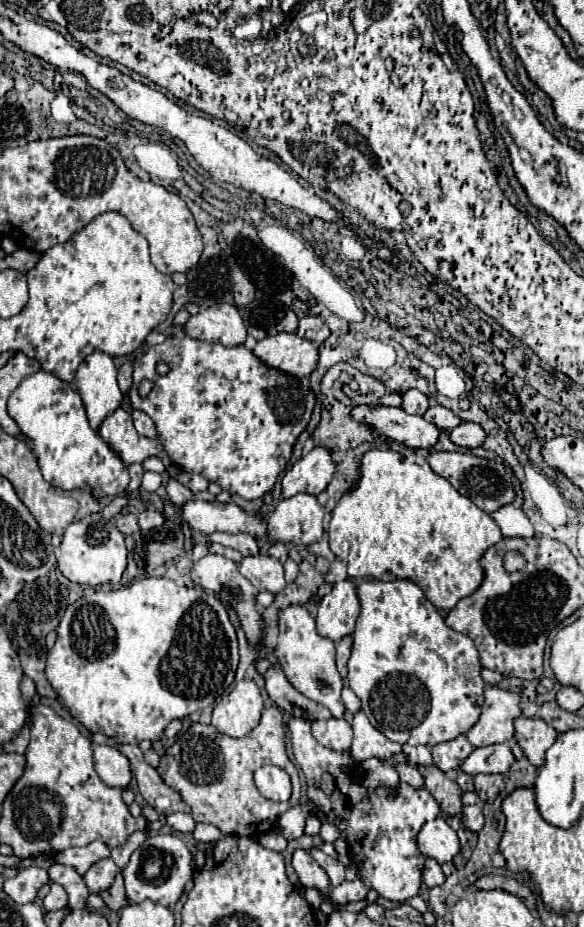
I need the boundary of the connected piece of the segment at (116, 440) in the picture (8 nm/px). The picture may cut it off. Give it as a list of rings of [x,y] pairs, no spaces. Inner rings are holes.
[[[117,408],[115,412],[111,412],[99,426],[99,434],[105,442],[109,442],[109,446],[119,454],[119,458],[125,464],[135,464],[135,462],[143,462],[145,458],[157,456],[163,460],[167,472],[171,472],[171,476],[181,474],[181,468],[177,468],[169,454],[165,452],[163,444],[159,438],[151,440],[151,438],[141,438],[133,426],[131,414],[127,414],[123,408]]]

